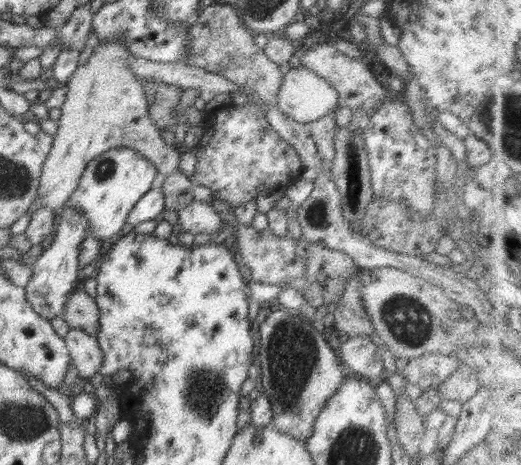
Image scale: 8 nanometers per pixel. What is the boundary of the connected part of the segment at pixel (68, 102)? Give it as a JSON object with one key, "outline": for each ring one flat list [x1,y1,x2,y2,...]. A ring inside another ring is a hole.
{"outline":[[102,42,96,46,91,58,78,67,66,83,67,94,65,94,64,104,60,107,61,118,58,122,58,130,54,135,47,160,43,163,39,180,37,200,41,206,52,208,54,212,60,212,79,186,79,180,83,176,87,163,103,152,120,146,133,148,145,156,165,178,171,173,181,173,178,169,179,151,175,146,167,145,161,139,161,131,153,125,151,117,149,117,149,106,144,95,144,86,133,76,131,68,129,68,129,56,131,56,129,52,119,42]]}

